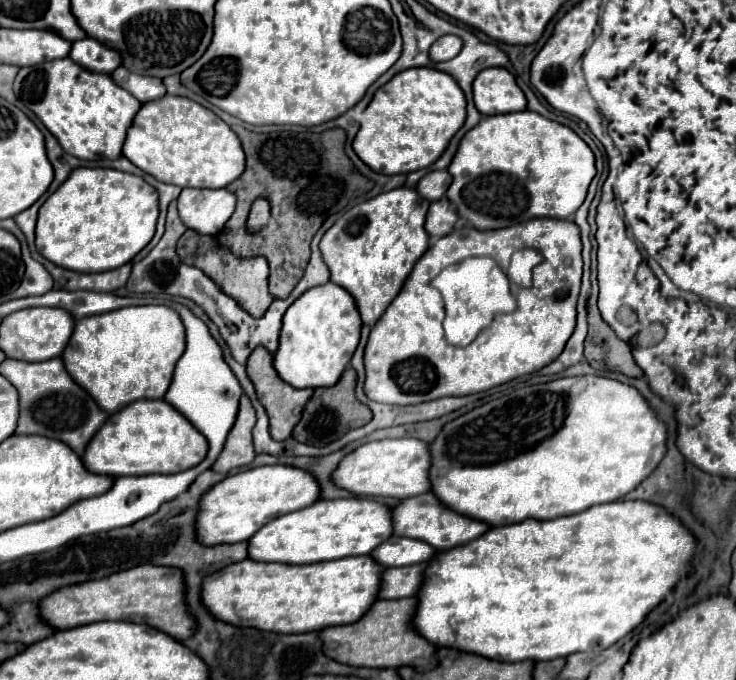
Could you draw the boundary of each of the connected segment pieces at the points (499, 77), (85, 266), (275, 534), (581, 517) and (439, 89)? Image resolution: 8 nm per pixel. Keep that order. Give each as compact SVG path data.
M483 69L473 81L475 105L481 115L515 113L527 109L527 97L507 69Z
M75 169L39 209L37 251L73 271L109 271L129 263L155 235L159 197L143 177L117 169Z
M365 497L315 501L313 505L265 523L249 539L249 559L263 563L309 565L353 555L369 555L383 539L391 537L391 509Z
M613 501L613 503L593 505L587 511L567 517L557 517L551 521L527 519L515 525L493 527L465 545L439 551L431 557L431 561L427 563L427 571L423 573L423 585L419 587L417 593L417 609L415 609L415 619L411 619L411 625L417 627L419 635L425 635L427 641L433 643L435 647L451 647L497 661L525 661L525 659L549 661L557 657L567 657L577 651L603 651L621 637L625 637L631 629L635 629L645 619L645 615L671 593L675 583L689 571L689 561L697 553L699 547L697 543L693 543L691 533L675 517L665 513L665 509L645 501Z
M429 67L405 69L375 93L363 113L353 151L375 173L407 175L425 169L441 157L451 137L463 127L465 107L465 95L451 75Z

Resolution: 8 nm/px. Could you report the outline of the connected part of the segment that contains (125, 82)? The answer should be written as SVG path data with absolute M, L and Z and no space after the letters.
M117 67L111 73L111 77L115 79L115 83L119 83L119 87L131 91L131 95L135 95L141 103L155 101L167 93L161 79L147 77L147 75L135 75L135 73L127 71L125 67Z

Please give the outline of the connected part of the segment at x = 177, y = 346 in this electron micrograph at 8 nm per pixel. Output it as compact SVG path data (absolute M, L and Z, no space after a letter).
M161 305L123 307L75 321L67 349L61 353L71 379L89 391L109 415L139 399L163 399L177 359L185 351L185 327L179 315Z

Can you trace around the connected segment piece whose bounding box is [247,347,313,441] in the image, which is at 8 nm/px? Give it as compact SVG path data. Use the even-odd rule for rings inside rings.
M255 347L253 353L247 359L247 375L251 379L251 383L255 385L257 391L257 399L261 401L261 405L265 407L267 415L269 415L269 433L275 441L285 441L291 437L293 427L297 425L301 411L305 407L305 403L309 401L313 389L295 389L291 385L287 385L285 381L281 381L281 377L275 373L273 369L273 357L265 347Z

